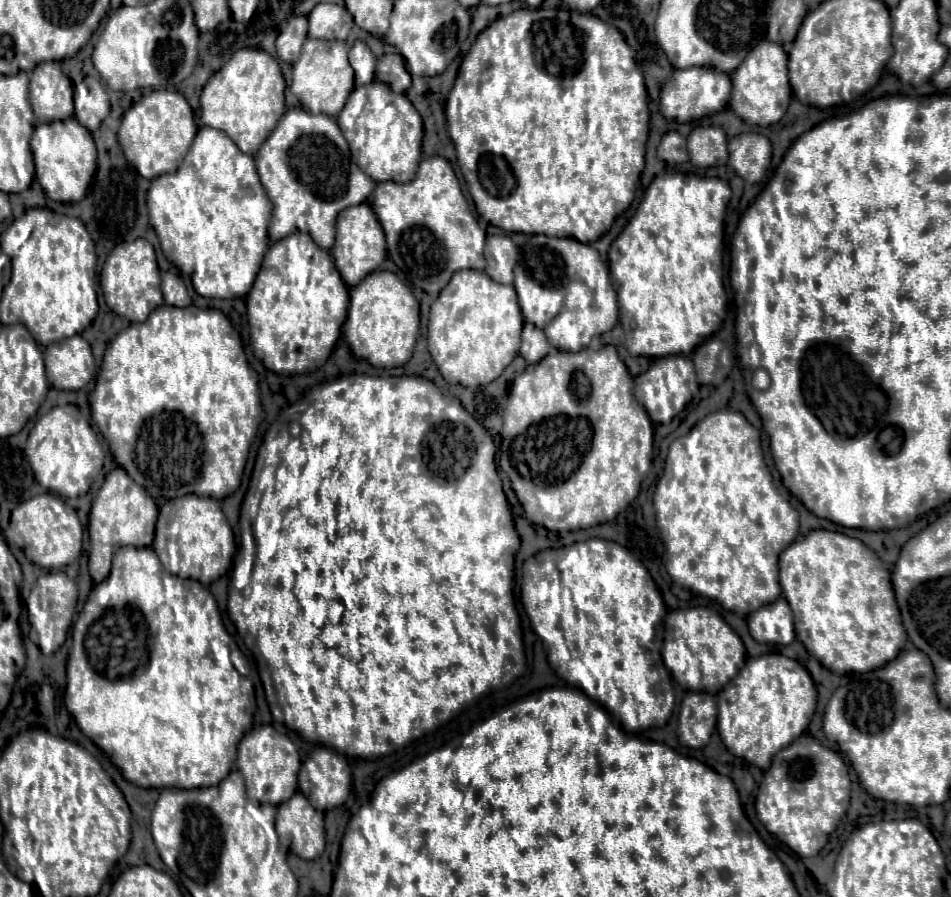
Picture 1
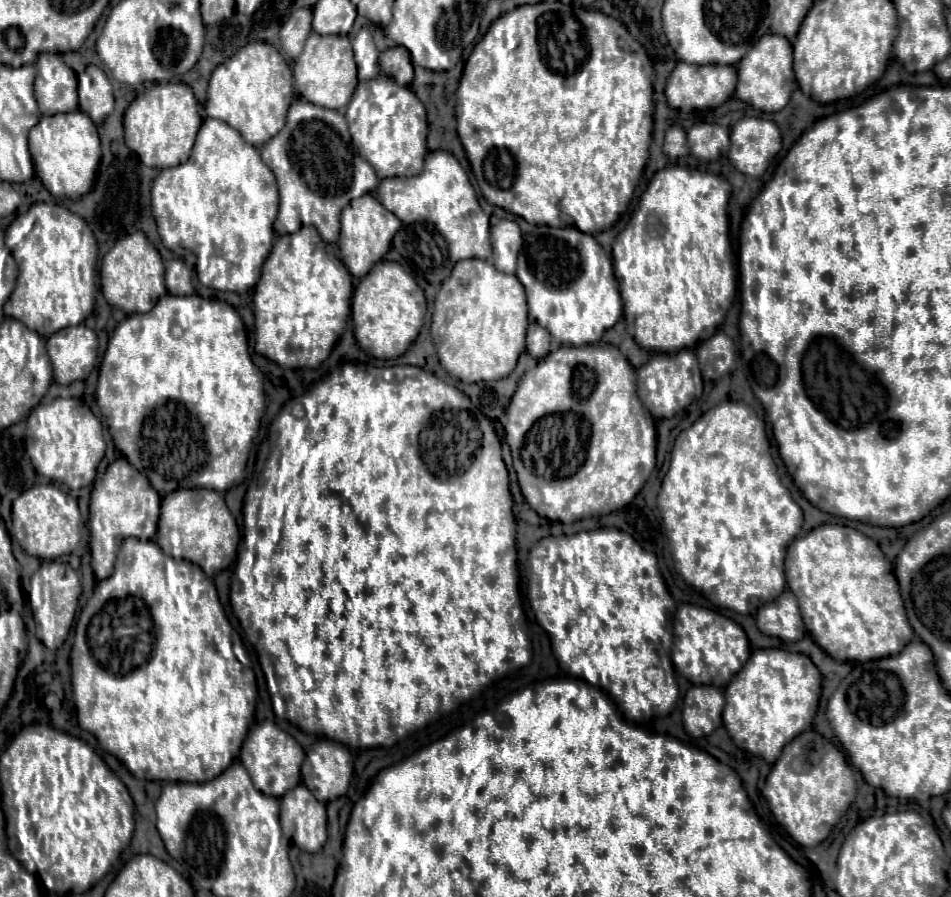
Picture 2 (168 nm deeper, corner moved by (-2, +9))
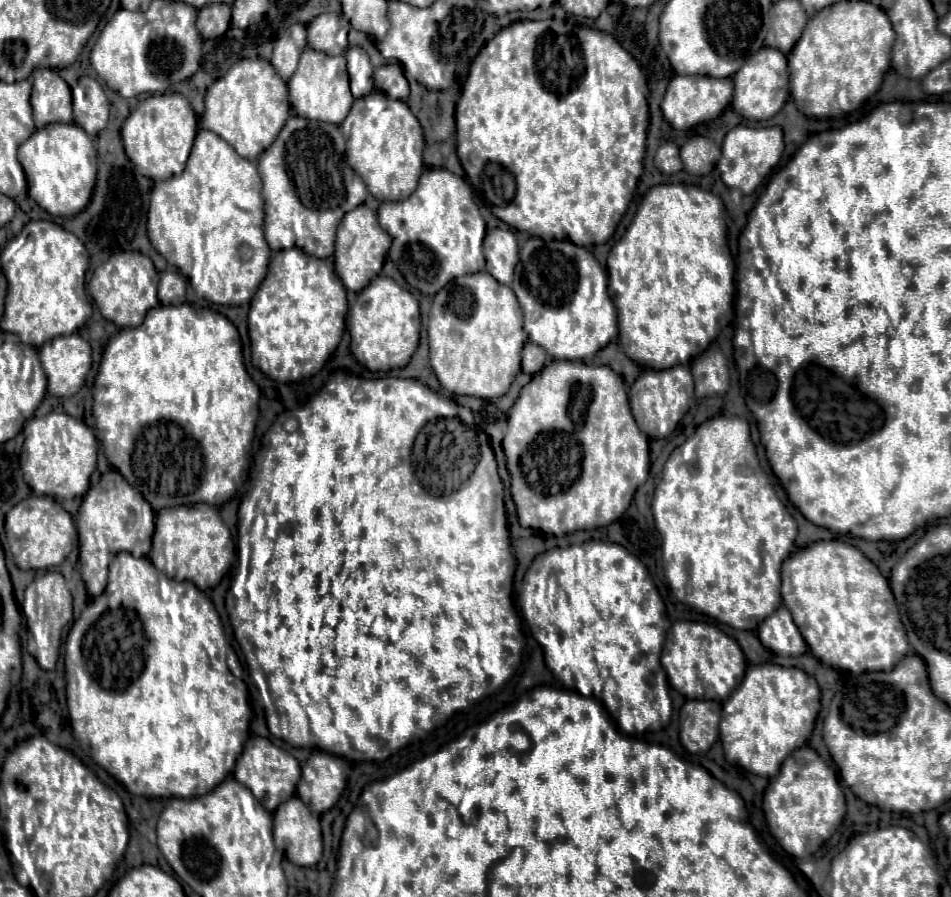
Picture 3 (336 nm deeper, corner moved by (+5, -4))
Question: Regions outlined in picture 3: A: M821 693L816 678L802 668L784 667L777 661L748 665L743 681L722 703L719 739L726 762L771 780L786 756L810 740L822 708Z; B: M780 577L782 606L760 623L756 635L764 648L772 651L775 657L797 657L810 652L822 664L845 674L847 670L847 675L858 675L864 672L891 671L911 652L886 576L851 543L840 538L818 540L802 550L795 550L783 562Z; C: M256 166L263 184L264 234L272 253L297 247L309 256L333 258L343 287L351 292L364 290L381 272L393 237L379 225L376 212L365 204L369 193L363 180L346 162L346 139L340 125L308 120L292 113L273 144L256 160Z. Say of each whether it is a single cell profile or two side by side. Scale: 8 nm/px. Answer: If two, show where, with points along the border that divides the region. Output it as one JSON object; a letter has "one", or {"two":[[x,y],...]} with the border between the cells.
{"A":"one","B":{"two":[[782,605],[790,613],[809,651]]},"C":{"two":[[364,203],[351,208],[337,224],[333,244],[333,257]]}}

